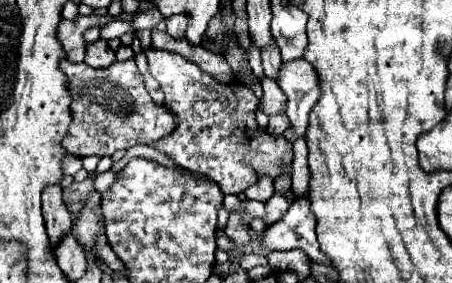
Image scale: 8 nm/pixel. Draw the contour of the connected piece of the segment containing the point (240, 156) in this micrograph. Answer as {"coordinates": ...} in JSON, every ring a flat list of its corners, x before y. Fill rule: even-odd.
{"coordinates":[[147,49,145,55,149,73,161,83,165,93,163,105,179,119,173,133,149,143,149,147,169,155,179,167,217,181,223,193,243,193,263,175,275,181,279,175,291,173,293,147,283,135,269,135,269,131,257,125,257,97,247,85,239,81,221,83,193,61,173,51]]}

